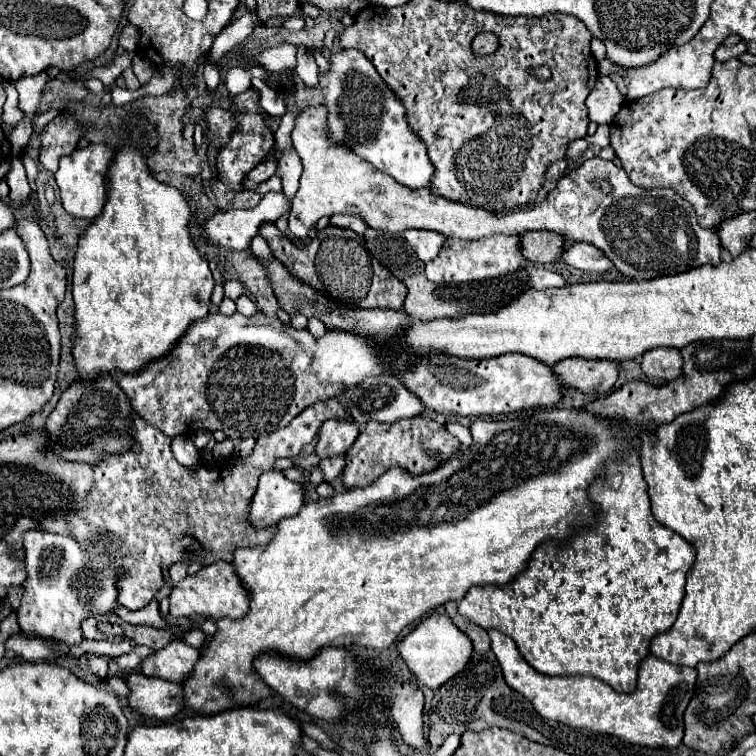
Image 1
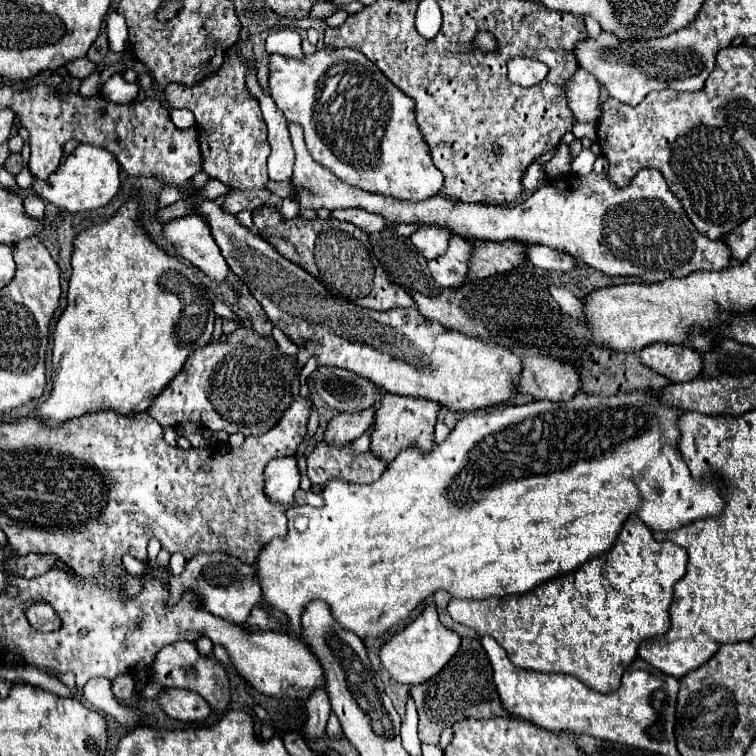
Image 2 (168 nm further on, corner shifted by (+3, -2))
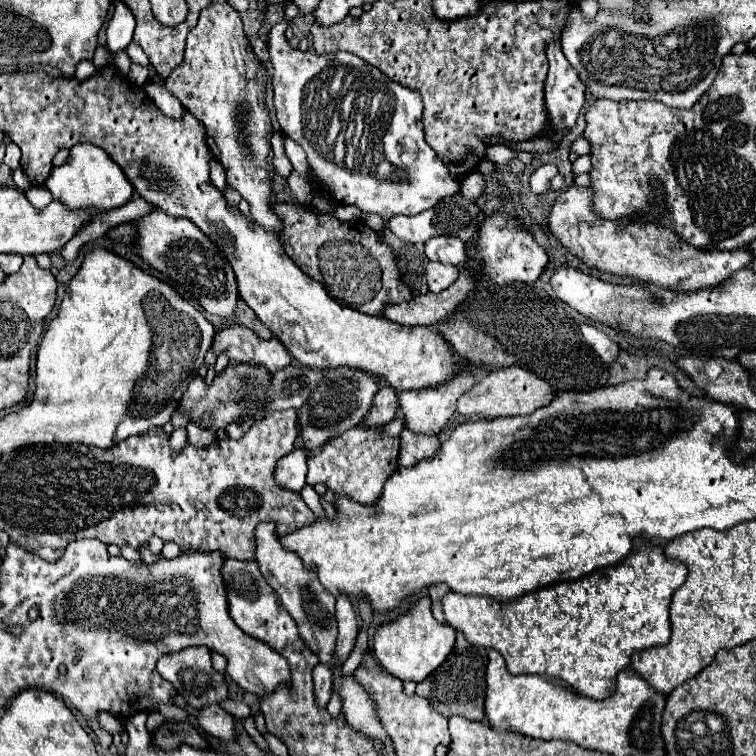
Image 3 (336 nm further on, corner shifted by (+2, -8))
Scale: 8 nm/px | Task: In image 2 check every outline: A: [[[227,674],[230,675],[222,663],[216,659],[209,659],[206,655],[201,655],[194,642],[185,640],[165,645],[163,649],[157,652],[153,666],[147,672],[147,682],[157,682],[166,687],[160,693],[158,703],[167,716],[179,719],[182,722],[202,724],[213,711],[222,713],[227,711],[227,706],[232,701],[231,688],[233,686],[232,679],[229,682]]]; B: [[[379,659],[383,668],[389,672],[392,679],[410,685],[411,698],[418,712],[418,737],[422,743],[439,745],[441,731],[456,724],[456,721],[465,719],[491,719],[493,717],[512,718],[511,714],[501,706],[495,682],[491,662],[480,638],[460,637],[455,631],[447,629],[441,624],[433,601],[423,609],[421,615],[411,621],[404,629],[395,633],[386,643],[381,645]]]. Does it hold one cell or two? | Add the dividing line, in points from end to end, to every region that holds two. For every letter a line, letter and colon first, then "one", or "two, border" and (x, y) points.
A: two, border (166, 688), (175, 687), (193, 690), (213, 710)
B: two, border (462, 638), (458, 648), (442, 668), (426, 680), (410, 686)

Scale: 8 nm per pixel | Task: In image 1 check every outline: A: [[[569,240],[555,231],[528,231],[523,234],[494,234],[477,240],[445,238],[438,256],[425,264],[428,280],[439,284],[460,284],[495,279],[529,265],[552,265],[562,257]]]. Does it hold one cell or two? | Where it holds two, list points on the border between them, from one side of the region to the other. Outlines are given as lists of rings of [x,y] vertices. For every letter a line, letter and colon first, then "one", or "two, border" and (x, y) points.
A: two, border (522, 234), (520, 249), (530, 264)

